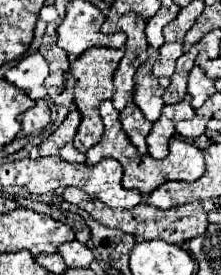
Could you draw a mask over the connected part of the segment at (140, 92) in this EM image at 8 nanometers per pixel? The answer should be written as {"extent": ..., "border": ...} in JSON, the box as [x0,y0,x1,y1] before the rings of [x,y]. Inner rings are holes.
{"extent":[133,46,171,122],"border":[[[149,46],[149,58],[137,70],[137,76],[135,76],[135,96],[133,96],[135,104],[141,108],[145,118],[151,122],[155,122],[161,116],[161,108],[165,106],[161,96],[163,96],[165,88],[171,84],[169,78],[151,78],[153,76],[151,68],[153,68],[157,56],[159,56],[159,50]]]}

